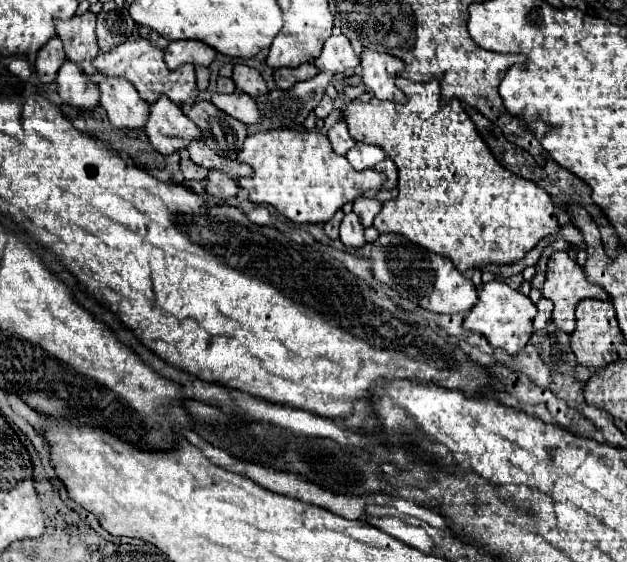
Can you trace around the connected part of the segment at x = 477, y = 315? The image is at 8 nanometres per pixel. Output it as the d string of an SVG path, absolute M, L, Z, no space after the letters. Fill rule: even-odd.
M490 281L478 287L478 303L464 317L464 329L486 335L492 347L500 347L510 355L516 355L532 337L532 319L536 317L536 305L520 291L508 287L504 281Z

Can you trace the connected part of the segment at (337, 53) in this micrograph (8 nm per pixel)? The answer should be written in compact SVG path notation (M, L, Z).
M336 33L324 43L324 51L314 63L320 71L344 73L346 69L356 69L360 65L360 59L356 57L348 37Z

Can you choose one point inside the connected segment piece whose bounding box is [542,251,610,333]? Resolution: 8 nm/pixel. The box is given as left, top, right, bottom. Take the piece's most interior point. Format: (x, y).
(565, 285)

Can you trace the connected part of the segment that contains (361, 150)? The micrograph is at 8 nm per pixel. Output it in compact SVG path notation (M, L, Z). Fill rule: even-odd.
M356 143L346 159L350 161L350 165L356 169L356 171L364 171L364 169L372 169L376 163L384 161L386 159L386 153L380 151L380 147L376 145L364 145L364 143Z

